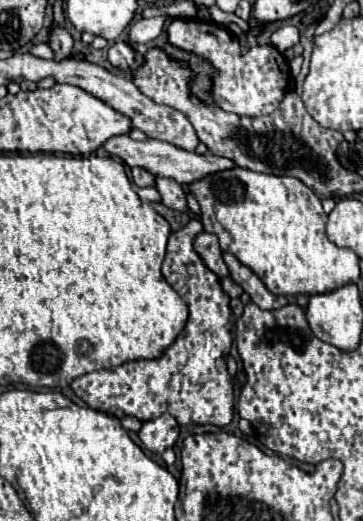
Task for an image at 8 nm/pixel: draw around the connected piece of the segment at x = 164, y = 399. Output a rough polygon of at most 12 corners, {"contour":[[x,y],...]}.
{"contour":[[191,218],[163,276],[189,320],[159,360],[83,374],[91,408],[227,426],[231,308],[193,250]]}

